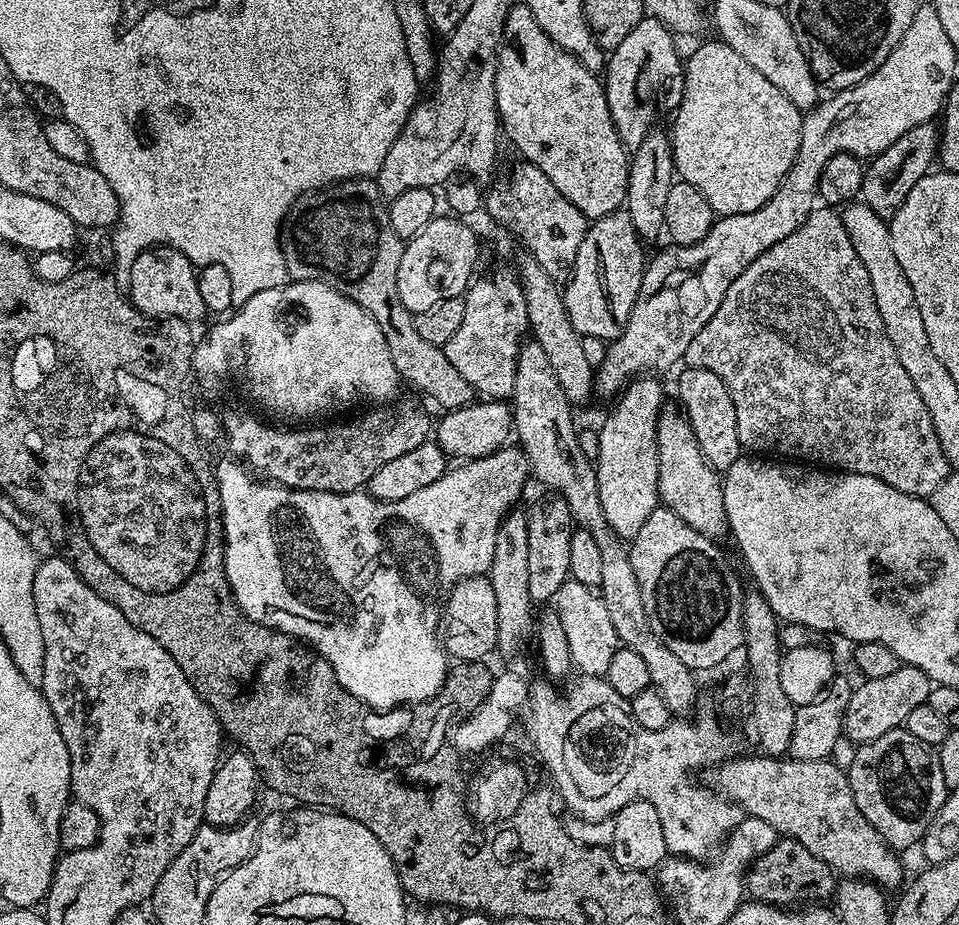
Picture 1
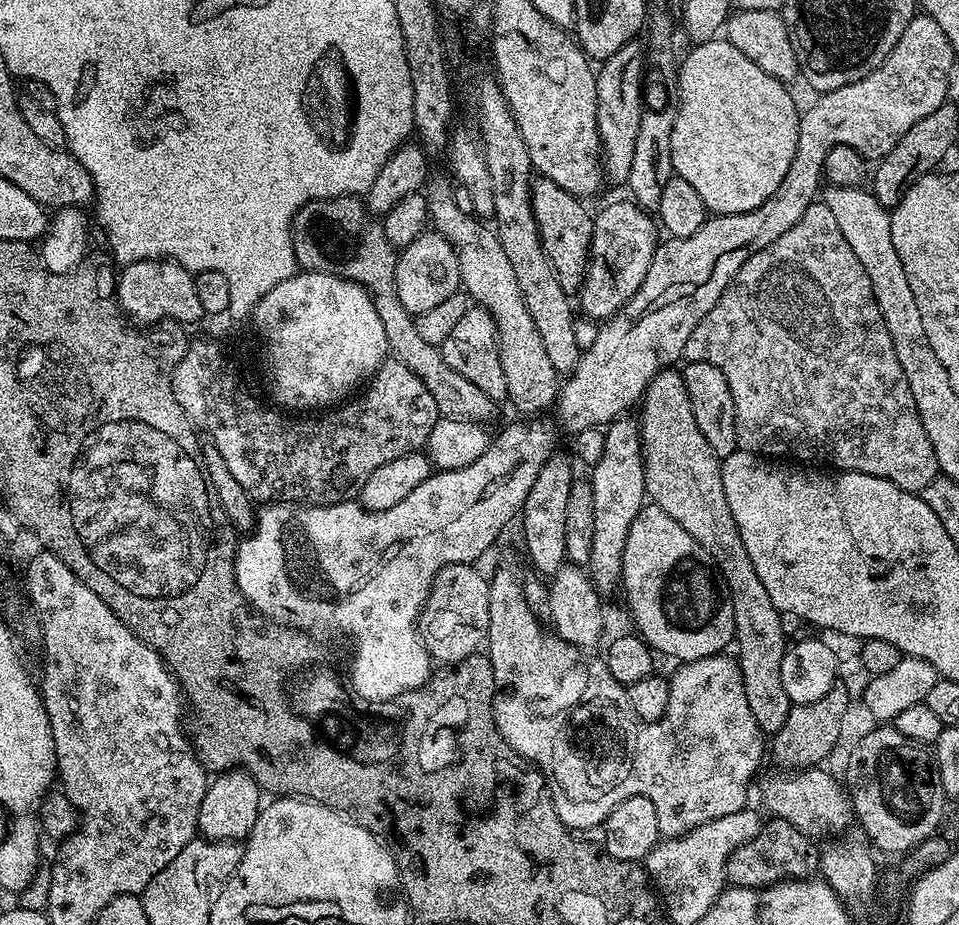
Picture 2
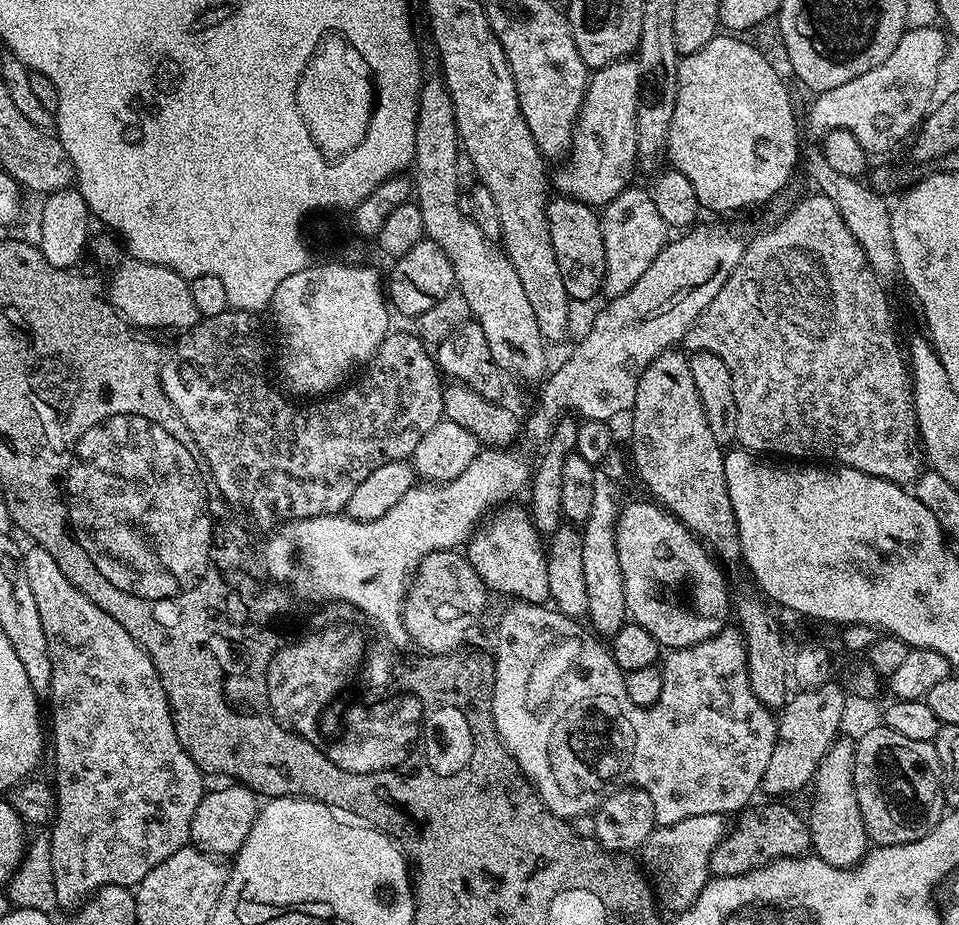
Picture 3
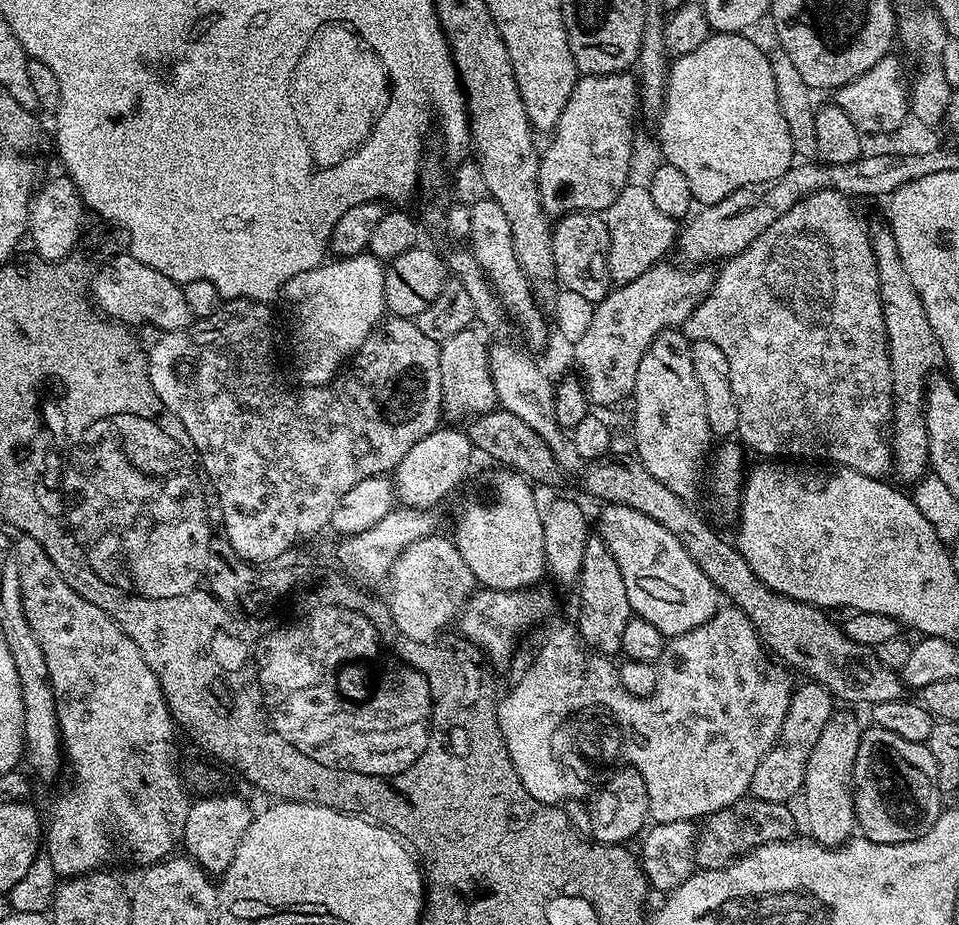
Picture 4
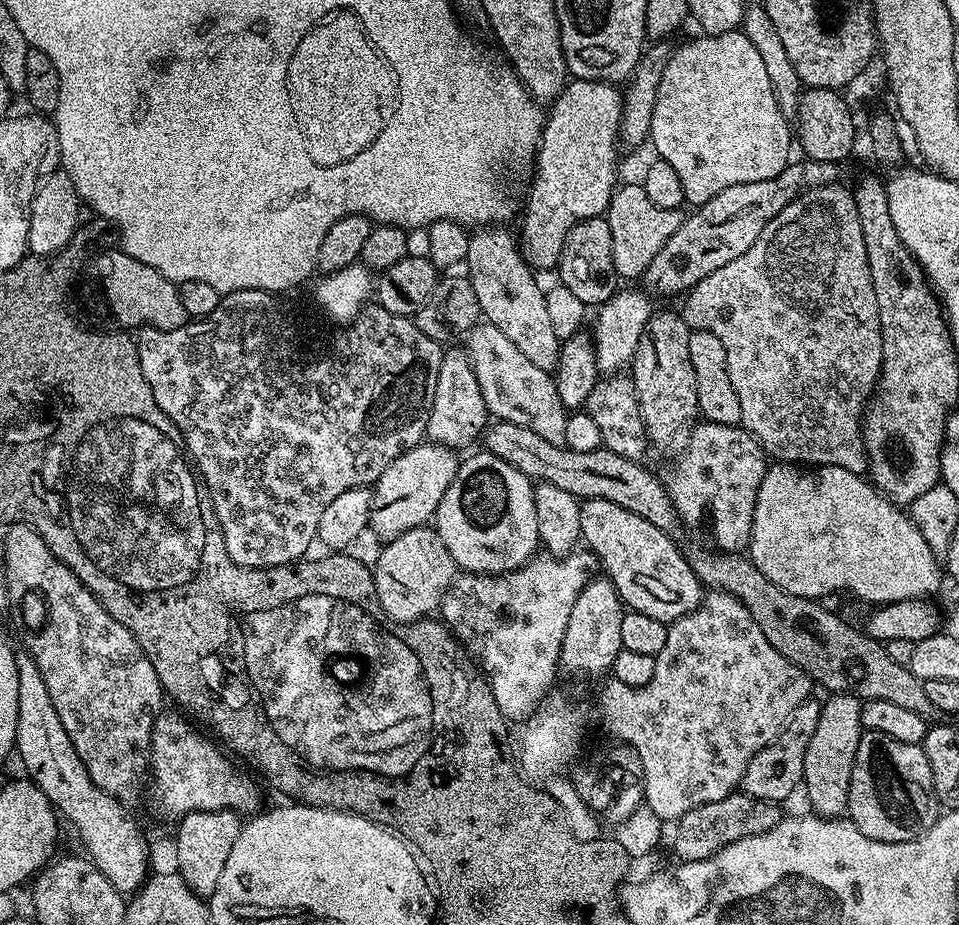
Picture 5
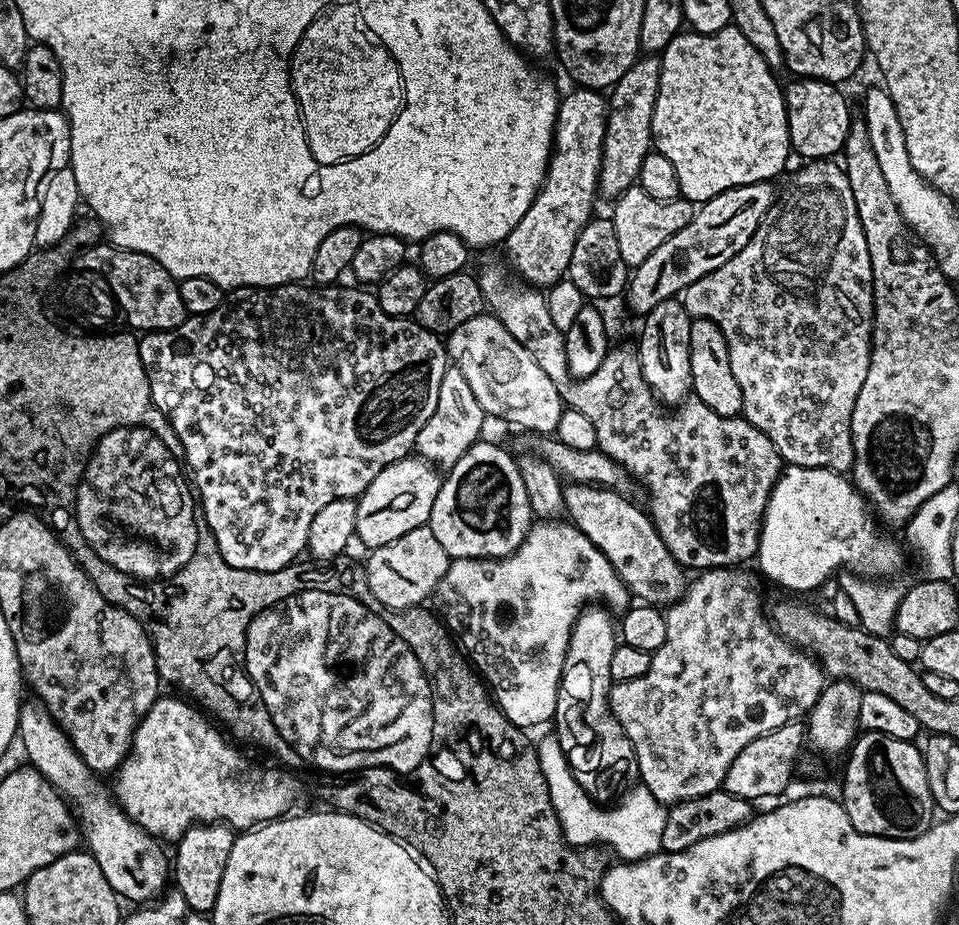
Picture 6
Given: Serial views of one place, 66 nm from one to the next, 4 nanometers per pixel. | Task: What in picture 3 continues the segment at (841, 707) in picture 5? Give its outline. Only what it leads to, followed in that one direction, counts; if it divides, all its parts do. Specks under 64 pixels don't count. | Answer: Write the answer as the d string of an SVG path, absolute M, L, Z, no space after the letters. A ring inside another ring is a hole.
M837 738L822 758L822 762L818 762L818 770L810 785L811 791L816 791L812 796L812 813L807 813L806 816L808 829L812 835L811 851L820 856L824 862L830 862L830 866L839 868L852 868L870 851L868 831L862 822L862 810L858 806L858 794L854 790L855 753L856 746L851 739Z

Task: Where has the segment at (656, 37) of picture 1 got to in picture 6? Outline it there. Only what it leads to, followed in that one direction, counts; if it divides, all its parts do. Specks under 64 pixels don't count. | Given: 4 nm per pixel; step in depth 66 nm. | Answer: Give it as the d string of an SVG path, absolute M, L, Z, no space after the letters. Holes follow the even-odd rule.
M595 88L573 89L568 97L561 99L556 115L556 135L552 138L552 156L548 159L544 184L530 210L522 214L522 222L510 230L502 245L503 251L508 251L507 267L532 286L551 286L565 279L576 236L593 219L592 207L598 201L608 105Z

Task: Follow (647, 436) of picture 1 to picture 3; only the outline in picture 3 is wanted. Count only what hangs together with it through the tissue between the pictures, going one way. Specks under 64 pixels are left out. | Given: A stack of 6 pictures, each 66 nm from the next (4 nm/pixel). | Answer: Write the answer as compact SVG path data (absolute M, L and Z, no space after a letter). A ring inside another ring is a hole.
M613 454L604 459L603 464L599 465L596 477L594 478L594 506L590 506L590 518L586 518L586 522L582 526L580 537L582 538L582 575L586 578L586 602L588 603L588 615L586 617L587 623L590 622L591 631L599 634L601 637L610 638L615 632L623 626L623 624L629 619L628 607L626 606L626 586L624 585L624 579L622 578L622 562L618 562L618 546L616 545L616 519L620 516L622 511L621 505L616 505L616 499L620 496L620 484L616 480L620 480L624 476L624 464L626 468L626 460L619 456L619 454Z

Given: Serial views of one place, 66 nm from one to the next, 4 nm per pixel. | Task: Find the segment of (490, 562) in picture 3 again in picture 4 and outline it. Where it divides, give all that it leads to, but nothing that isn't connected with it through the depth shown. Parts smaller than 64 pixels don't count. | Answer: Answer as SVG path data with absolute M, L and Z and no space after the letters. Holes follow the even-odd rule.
M496 470L485 488L480 488L460 508L456 529L450 532L462 562L470 566L477 585L503 592L519 592L545 579L541 505L536 505L533 485L518 472Z

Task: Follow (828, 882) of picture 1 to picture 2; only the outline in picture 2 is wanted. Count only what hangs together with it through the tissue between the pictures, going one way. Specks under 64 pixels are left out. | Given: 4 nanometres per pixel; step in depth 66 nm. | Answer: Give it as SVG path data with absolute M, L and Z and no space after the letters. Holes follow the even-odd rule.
M769 819L754 839L738 846L730 854L724 871L727 883L733 888L768 888L781 880L812 878L820 871L820 848L811 836L802 834L790 822Z

